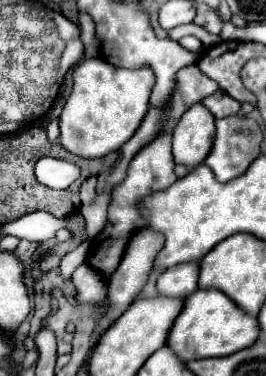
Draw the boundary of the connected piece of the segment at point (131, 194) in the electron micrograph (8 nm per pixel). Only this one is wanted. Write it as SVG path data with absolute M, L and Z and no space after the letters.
M164 131L160 135L156 135L156 139L152 139L148 145L144 145L136 155L134 159L130 161L128 165L128 173L126 173L126 179L114 187L112 195L110 195L110 207L108 207L108 223L104 227L104 231L90 243L90 251L88 251L88 257L86 261L96 267L98 271L104 271L104 275L112 275L112 271L116 271L120 259L122 259L122 253L124 253L124 247L126 243L130 241L132 233L140 227L144 227L144 219L140 217L138 209L136 209L136 203L138 199L142 199L144 195L150 195L154 191L160 191L164 187L170 187L178 177L174 173L174 157L172 157L172 147L170 147L170 141L172 141L172 133Z

